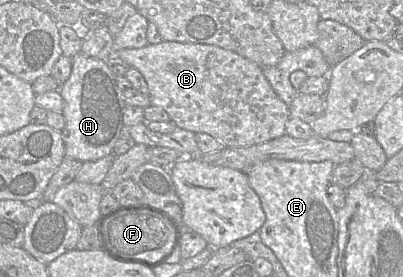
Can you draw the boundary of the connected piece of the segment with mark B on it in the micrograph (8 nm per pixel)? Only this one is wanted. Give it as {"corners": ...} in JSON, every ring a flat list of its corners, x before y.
{"corners":[[162,41,159,44,148,44,147,46,139,49,118,49,115,45,115,53,112,57,120,58,130,67,134,67,141,72,148,85,151,104,153,106,163,108,170,116,171,121,174,122,178,128,194,133,209,134,229,148,248,148,257,144,268,142,286,134,286,122,290,118,289,106,277,96,264,76,263,69,261,67,233,51,229,51,215,45]]}

